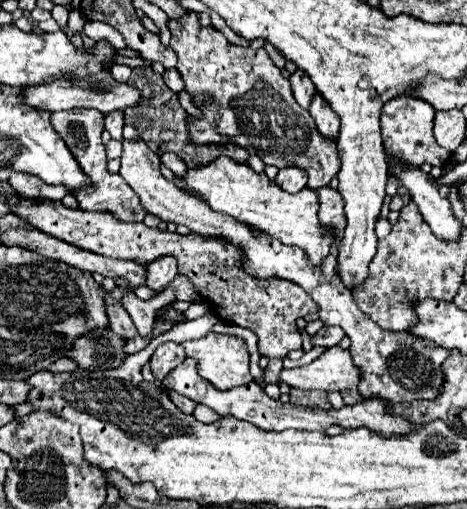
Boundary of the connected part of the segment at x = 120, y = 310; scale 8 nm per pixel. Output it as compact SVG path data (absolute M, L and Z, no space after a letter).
M107 298L107 312L109 312L109 328L115 334L121 334L125 340L137 336L137 328L121 304L115 304L111 298Z

